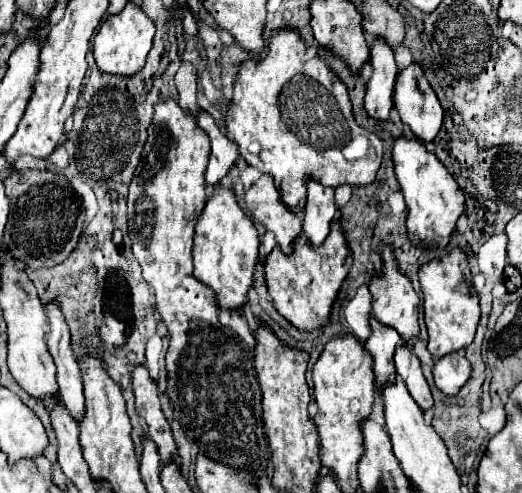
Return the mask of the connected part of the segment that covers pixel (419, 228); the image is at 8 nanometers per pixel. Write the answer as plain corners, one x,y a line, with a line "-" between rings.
397,139
393,145
395,175
407,201
407,233
413,245
447,247
457,219
465,211
465,197
443,163
417,139

